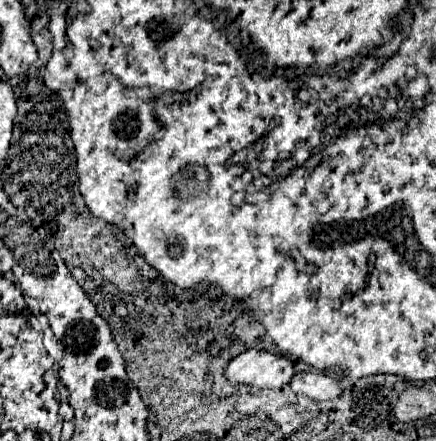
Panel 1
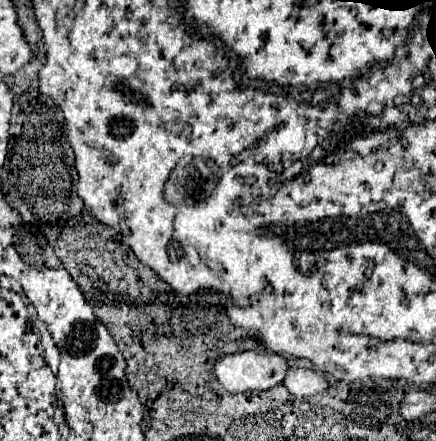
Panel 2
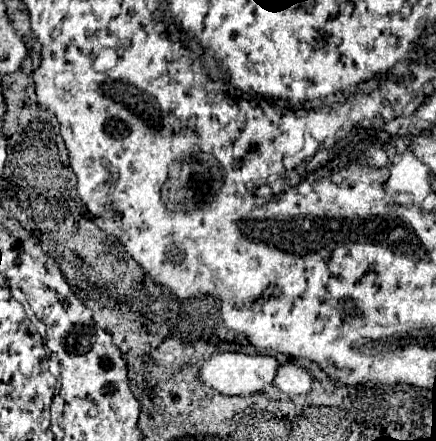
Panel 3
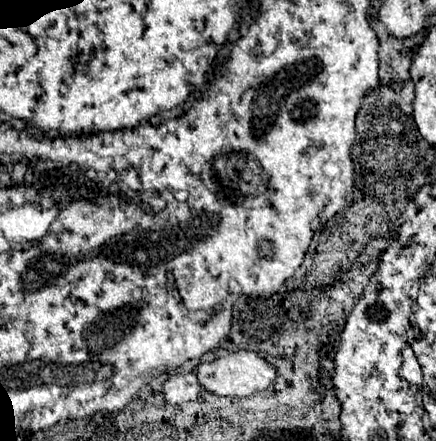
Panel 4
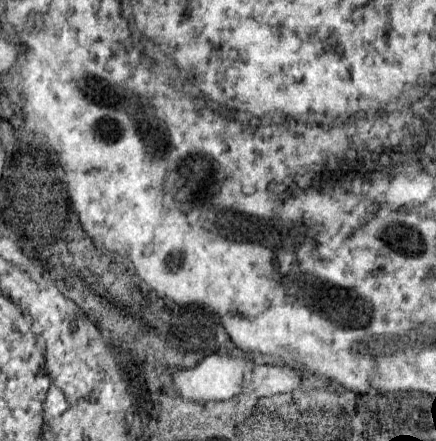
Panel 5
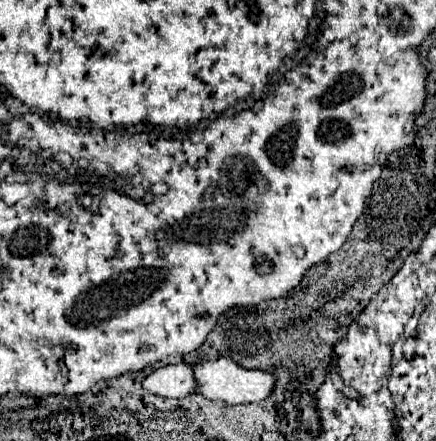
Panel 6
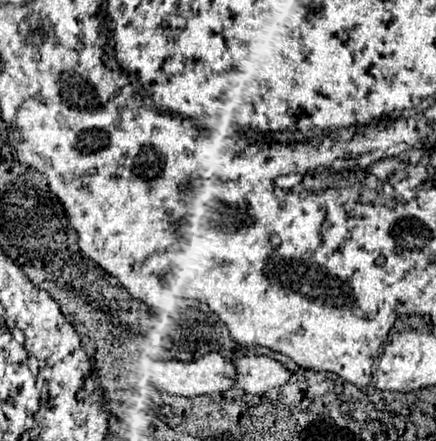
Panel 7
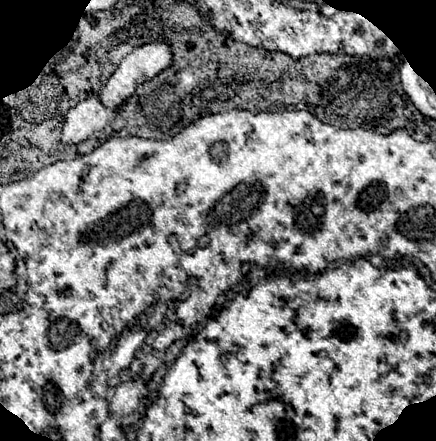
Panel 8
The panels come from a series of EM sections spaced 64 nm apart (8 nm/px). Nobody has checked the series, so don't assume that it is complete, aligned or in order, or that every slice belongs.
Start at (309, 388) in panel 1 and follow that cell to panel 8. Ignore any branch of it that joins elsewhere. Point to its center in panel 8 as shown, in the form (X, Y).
(89, 115)

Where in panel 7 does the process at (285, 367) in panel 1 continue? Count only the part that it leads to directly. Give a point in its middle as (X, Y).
(213, 375)

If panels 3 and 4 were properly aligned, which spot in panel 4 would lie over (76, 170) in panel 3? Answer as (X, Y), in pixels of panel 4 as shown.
(347, 144)

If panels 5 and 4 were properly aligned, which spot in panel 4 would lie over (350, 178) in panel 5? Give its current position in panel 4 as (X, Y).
(79, 204)

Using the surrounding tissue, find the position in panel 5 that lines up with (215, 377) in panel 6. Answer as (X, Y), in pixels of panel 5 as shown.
(220, 377)

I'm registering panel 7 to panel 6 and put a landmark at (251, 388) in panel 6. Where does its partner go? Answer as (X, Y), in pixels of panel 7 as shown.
(186, 380)

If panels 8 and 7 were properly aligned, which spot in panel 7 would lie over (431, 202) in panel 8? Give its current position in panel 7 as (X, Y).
(46, 98)

